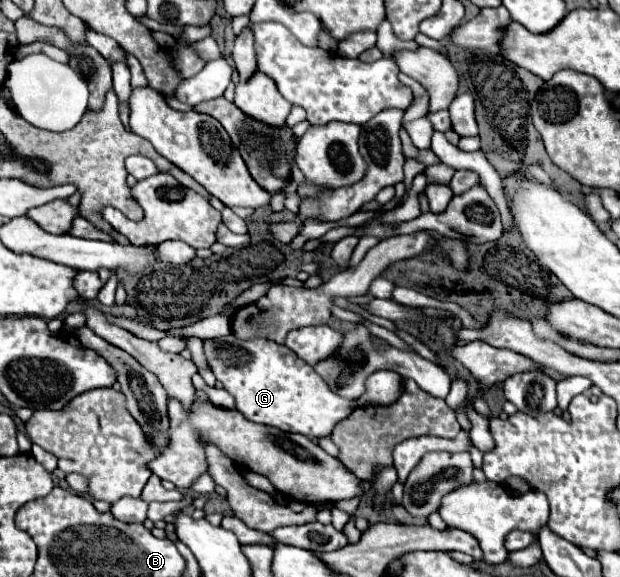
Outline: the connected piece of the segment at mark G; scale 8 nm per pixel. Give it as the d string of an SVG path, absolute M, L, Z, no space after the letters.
M228 334L216 340L206 340L204 352L214 376L234 396L236 410L252 422L308 438L328 438L336 424L346 420L358 408L356 400L332 392L310 364L300 360L290 348L272 340L240 340L234 334Z

